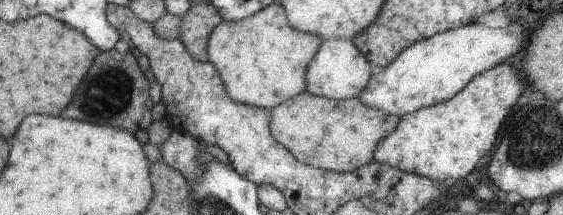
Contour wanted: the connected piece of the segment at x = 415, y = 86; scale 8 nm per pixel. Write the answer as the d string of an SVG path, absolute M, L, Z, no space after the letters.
M517 20L501 28L471 23L433 35L408 46L391 65L372 76L358 97L370 107L399 115L445 102L460 93L478 74L515 56L527 42L525 28Z

